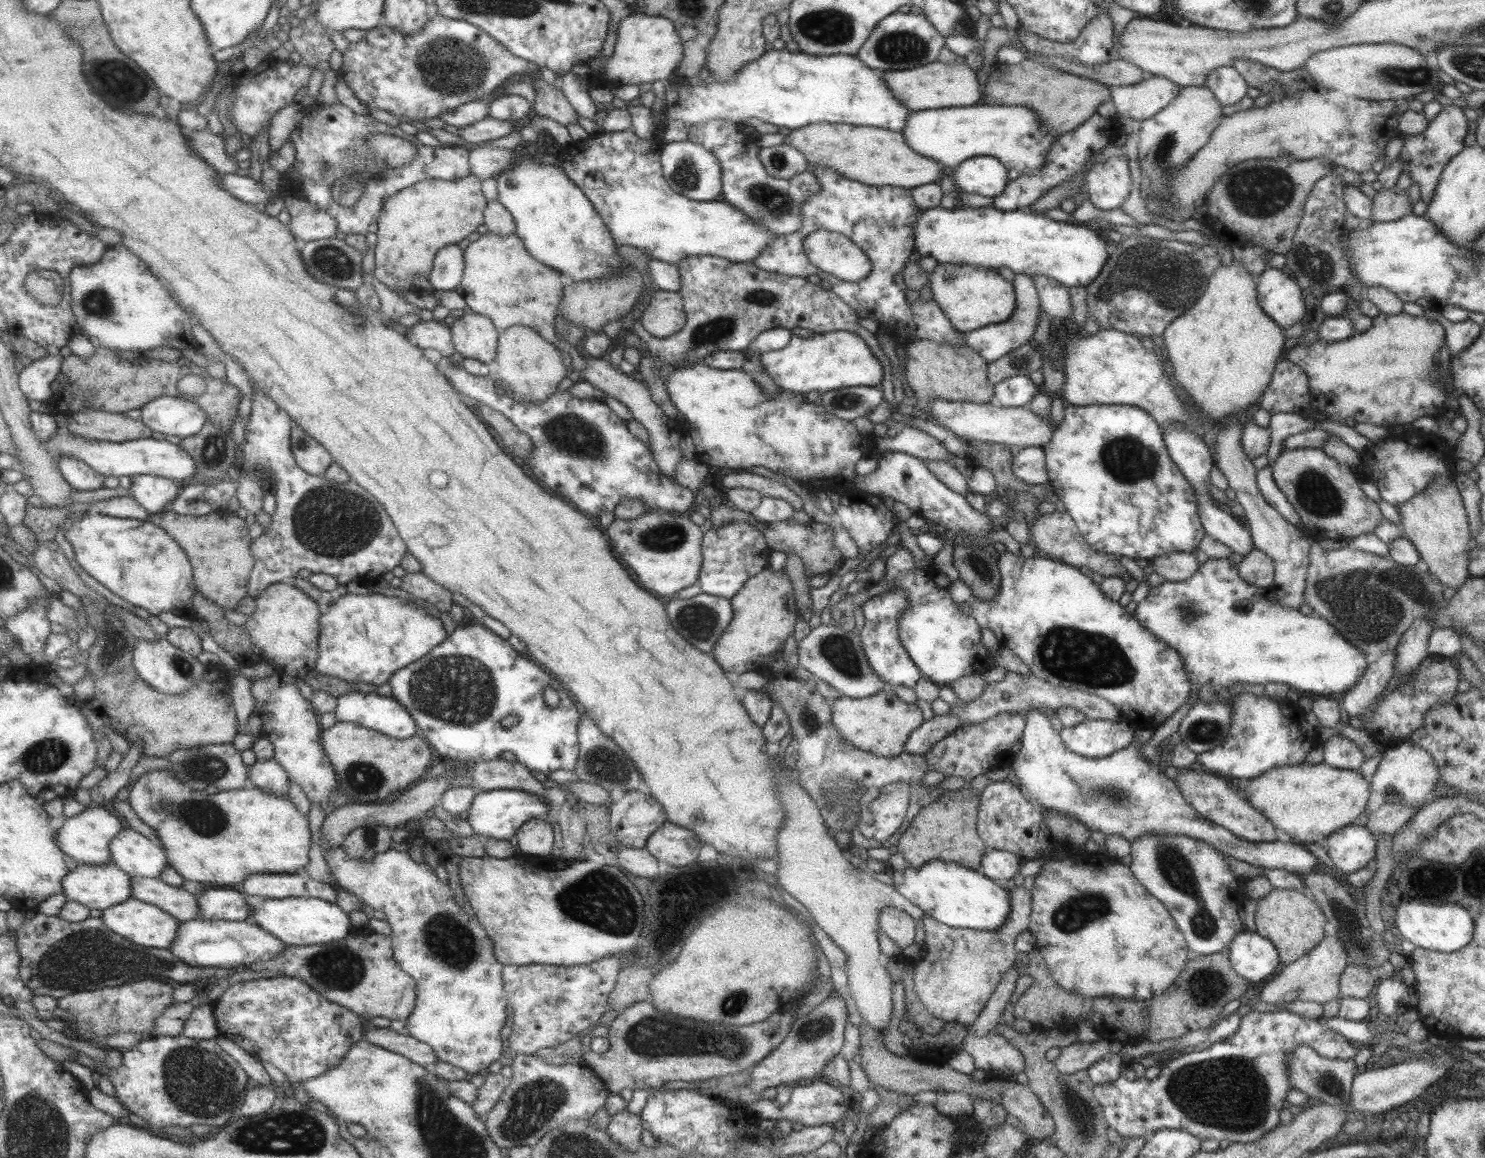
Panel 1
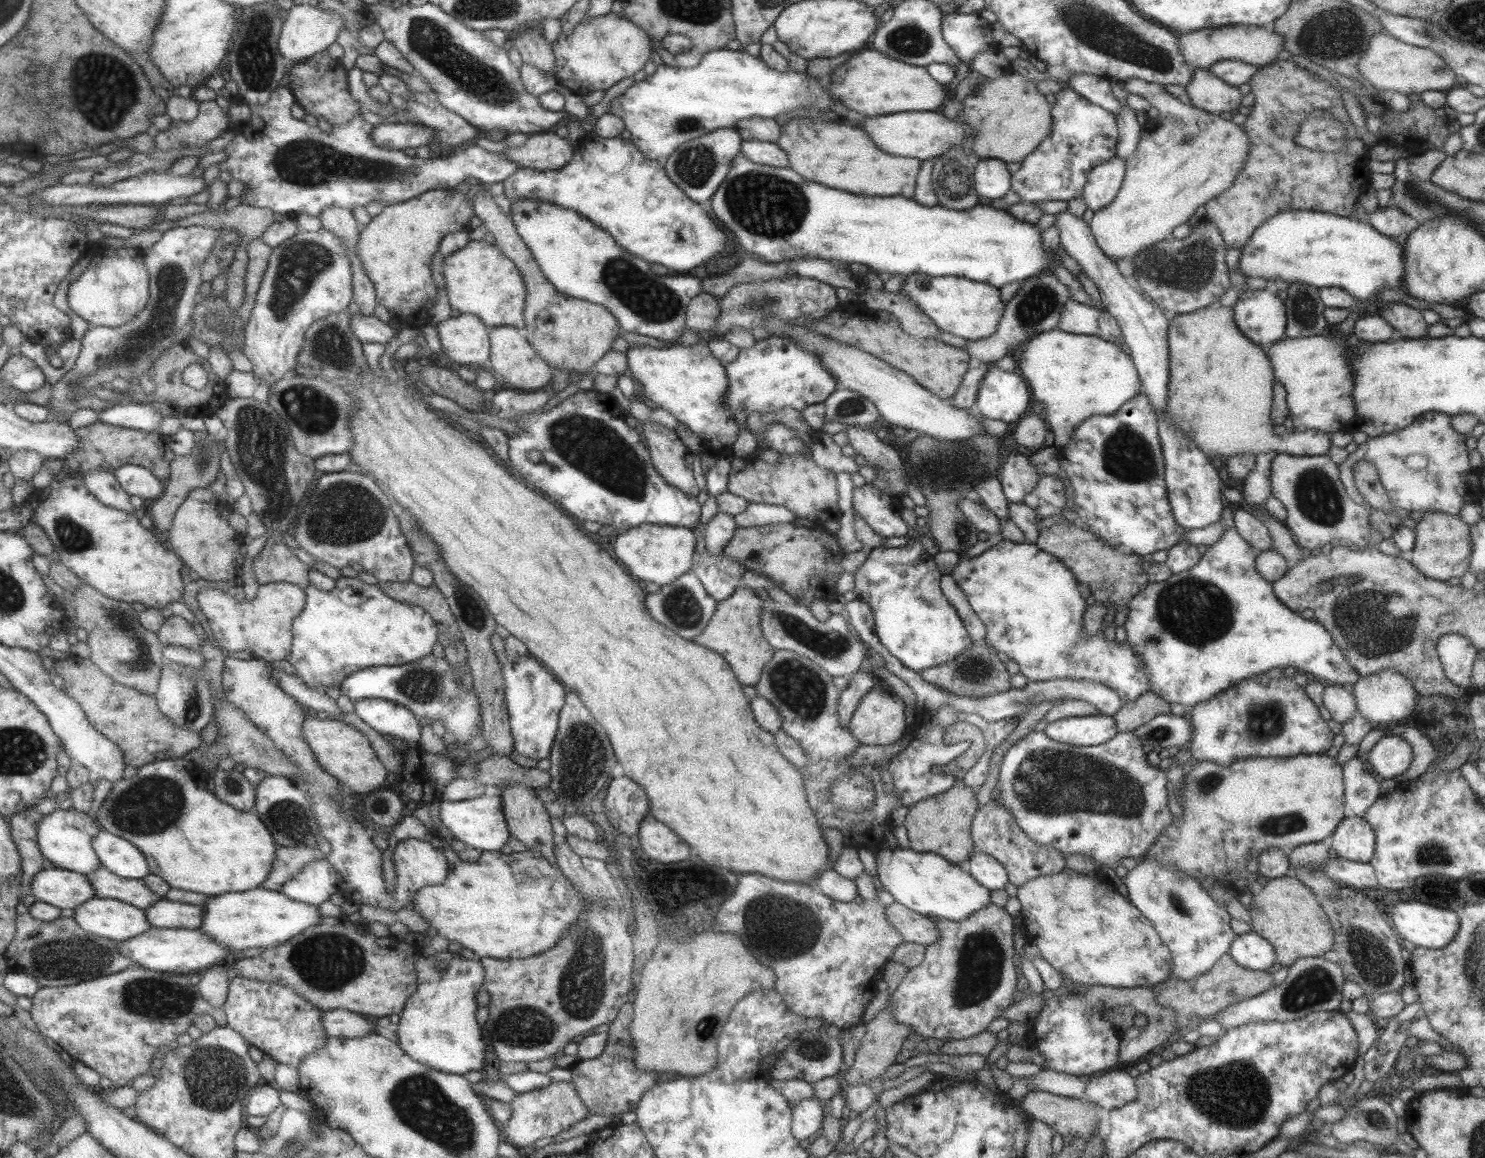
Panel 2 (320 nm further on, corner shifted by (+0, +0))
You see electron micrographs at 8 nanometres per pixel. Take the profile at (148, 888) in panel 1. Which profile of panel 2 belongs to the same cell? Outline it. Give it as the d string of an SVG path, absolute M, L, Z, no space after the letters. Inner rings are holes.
M105 866L90 872L88 879L92 881L97 897L122 900L127 904L136 905L137 908L149 908L163 899L153 892L143 879L119 876Z

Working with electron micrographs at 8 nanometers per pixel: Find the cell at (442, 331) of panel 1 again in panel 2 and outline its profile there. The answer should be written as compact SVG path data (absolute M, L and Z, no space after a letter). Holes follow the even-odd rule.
M349 313L349 324L352 333L359 342L378 342L385 344L390 341L397 332L393 331L385 322L381 322L376 316L365 316L361 313Z

